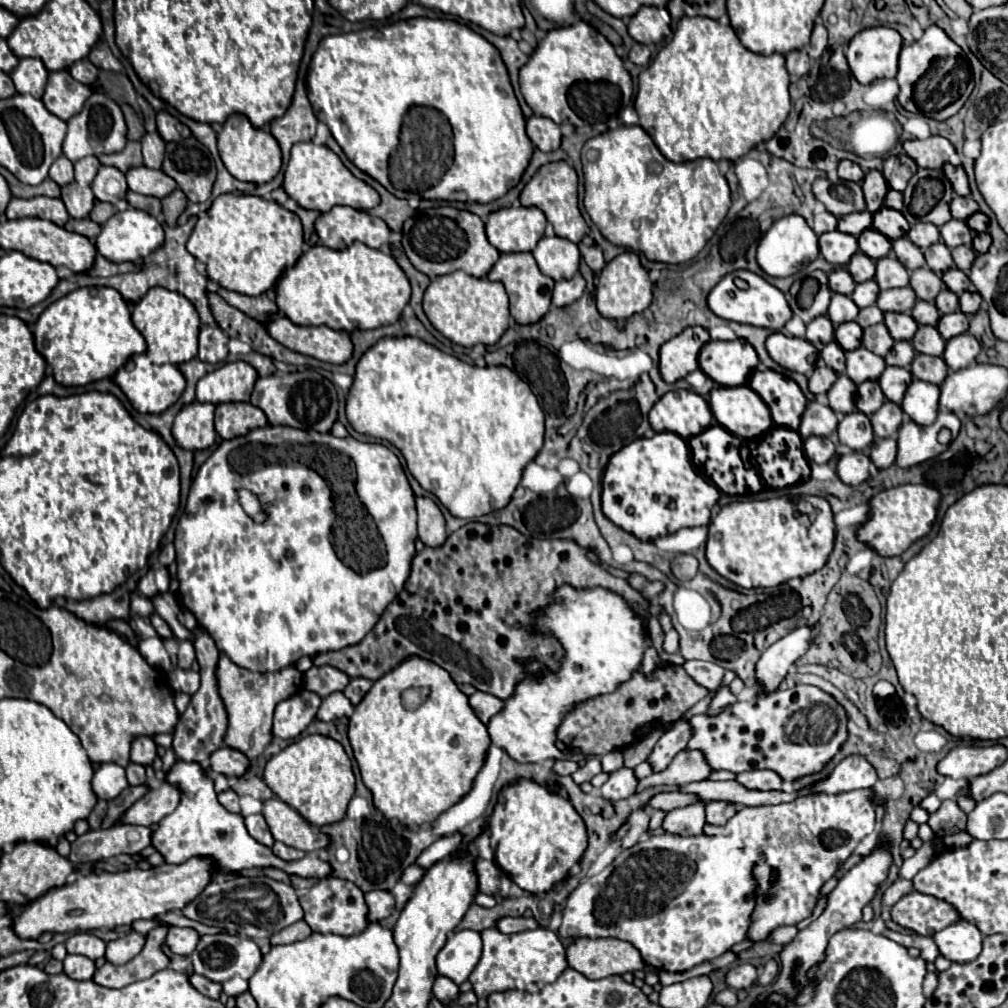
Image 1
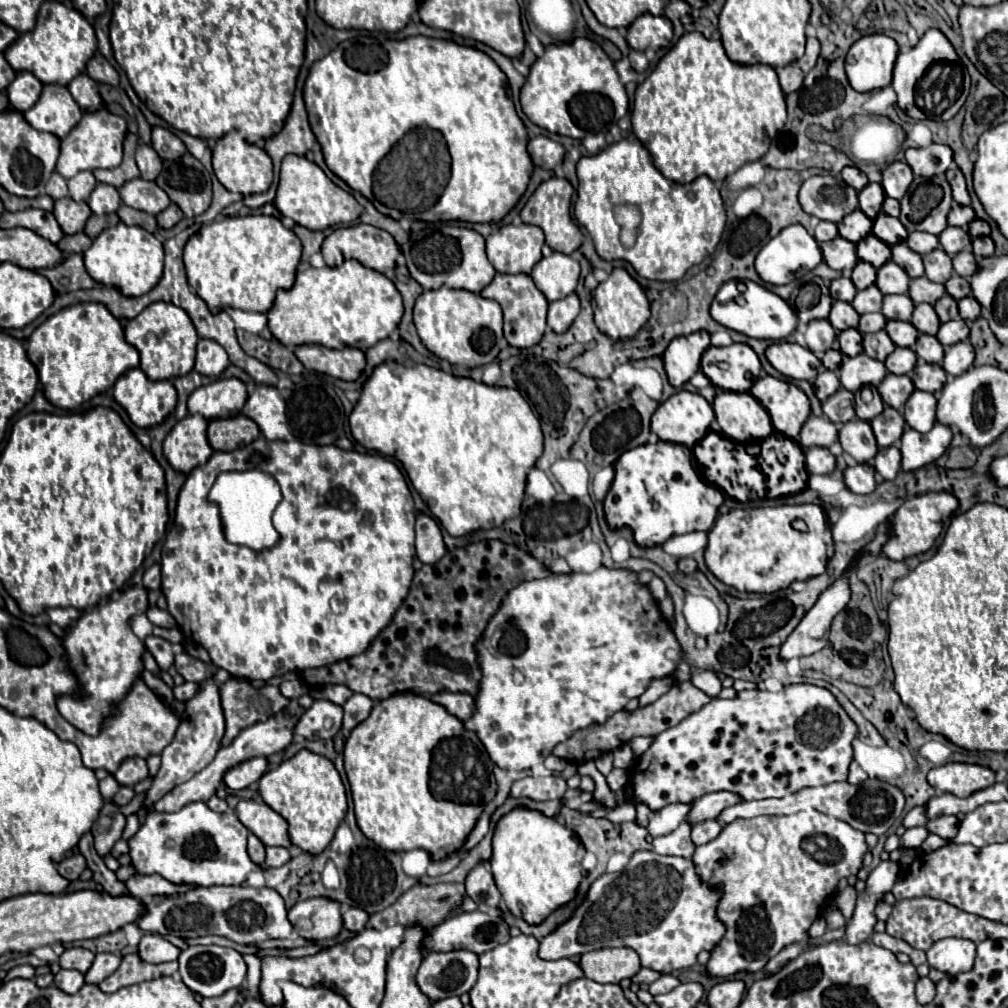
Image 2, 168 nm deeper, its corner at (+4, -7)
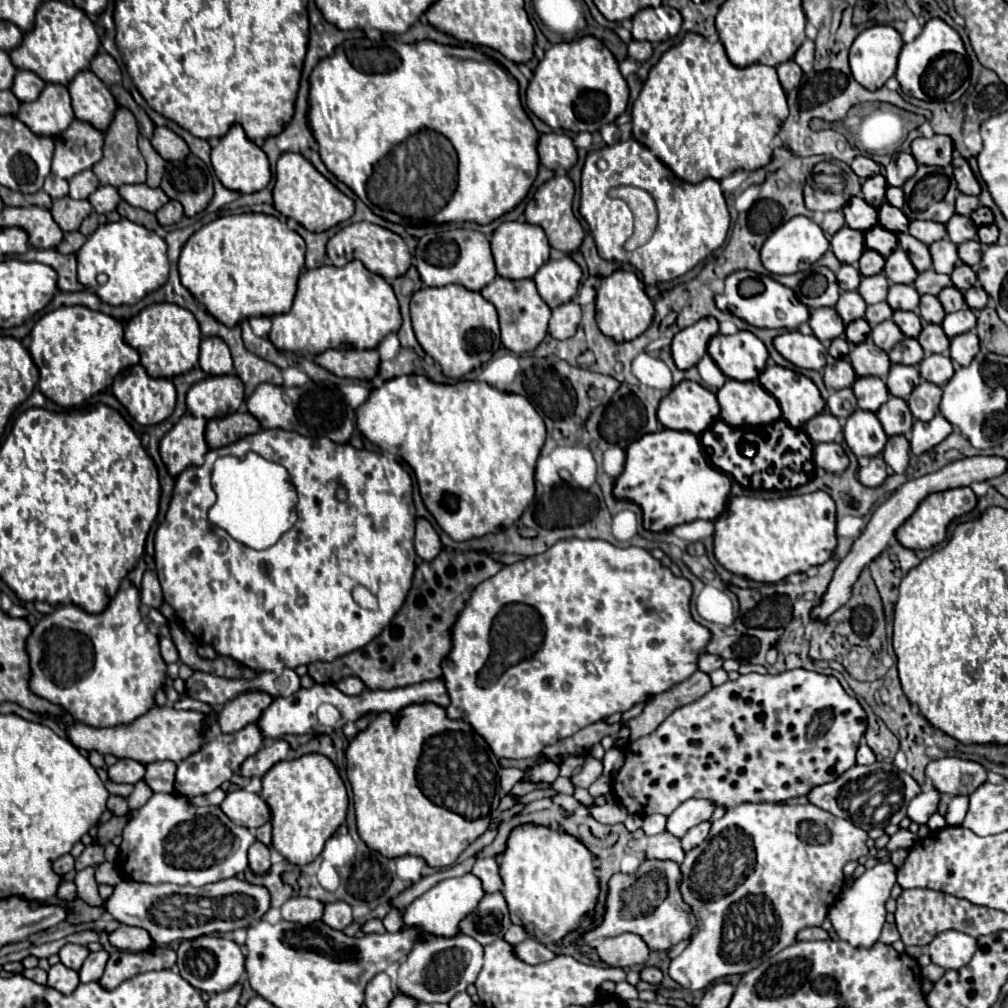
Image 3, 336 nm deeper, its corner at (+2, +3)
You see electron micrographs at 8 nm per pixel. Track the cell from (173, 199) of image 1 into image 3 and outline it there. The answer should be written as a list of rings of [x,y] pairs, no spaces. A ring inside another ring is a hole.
[[[171,200],[167,202],[161,210],[157,210],[157,220],[161,226],[171,226],[171,224],[177,224],[181,218],[183,218],[183,206],[177,202],[177,200]]]

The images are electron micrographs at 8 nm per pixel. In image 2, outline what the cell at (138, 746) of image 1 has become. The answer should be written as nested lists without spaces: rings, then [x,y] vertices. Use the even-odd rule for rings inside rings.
[[[133,756],[133,758],[125,760],[125,762],[121,764],[121,768],[119,768],[113,776],[115,776],[115,780],[117,780],[119,784],[133,786],[133,784],[137,784],[139,780],[147,778],[147,774],[149,774],[149,770],[147,770],[147,760],[145,760],[145,758],[139,758],[139,756]]]

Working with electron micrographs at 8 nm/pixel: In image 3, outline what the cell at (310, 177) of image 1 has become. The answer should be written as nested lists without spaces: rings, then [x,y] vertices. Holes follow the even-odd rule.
[[[285,152],[277,160],[273,200],[275,200],[275,208],[285,218],[293,218],[303,228],[317,232],[317,234],[349,220],[355,212],[355,204],[351,198],[347,198],[325,176],[321,176],[309,160],[305,160],[301,154],[293,154],[293,152]]]

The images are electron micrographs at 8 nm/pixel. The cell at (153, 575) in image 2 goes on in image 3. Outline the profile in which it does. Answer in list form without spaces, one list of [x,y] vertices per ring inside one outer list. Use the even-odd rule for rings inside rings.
[[[145,572],[143,576],[143,586],[141,586],[141,602],[147,608],[161,608],[163,604],[163,592],[159,586],[159,580],[155,576],[155,572]]]

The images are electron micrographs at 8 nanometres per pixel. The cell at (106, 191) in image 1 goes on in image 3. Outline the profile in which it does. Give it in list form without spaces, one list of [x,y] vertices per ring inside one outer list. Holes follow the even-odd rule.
[[[99,186],[91,196],[89,196],[89,202],[93,206],[93,210],[97,214],[109,214],[117,208],[119,204],[119,194],[113,186]]]

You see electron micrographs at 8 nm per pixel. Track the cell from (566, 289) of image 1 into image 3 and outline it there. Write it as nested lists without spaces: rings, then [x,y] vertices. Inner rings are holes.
[[[575,302],[561,304],[551,314],[549,334],[557,340],[567,340],[577,332],[579,320],[581,320],[581,308]]]

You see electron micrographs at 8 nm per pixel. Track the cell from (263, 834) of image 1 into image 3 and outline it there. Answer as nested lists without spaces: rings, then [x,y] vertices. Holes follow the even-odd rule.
[[[255,842],[249,848],[249,868],[253,874],[267,874],[267,870],[271,870],[271,856],[269,856],[269,848],[261,842]]]

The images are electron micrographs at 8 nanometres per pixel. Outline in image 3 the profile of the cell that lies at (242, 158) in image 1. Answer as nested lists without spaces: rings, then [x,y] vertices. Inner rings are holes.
[[[235,124],[223,138],[219,138],[217,146],[211,150],[211,164],[215,170],[215,176],[221,180],[221,184],[229,190],[241,192],[241,194],[253,194],[263,190],[269,180],[271,180],[271,170],[269,170],[269,160],[265,156],[265,152],[251,142],[243,128],[239,124]]]

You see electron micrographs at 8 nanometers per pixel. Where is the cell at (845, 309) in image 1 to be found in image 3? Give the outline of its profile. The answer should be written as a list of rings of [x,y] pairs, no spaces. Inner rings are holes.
[[[841,292],[839,302],[835,304],[835,310],[843,318],[843,322],[849,324],[853,320],[863,318],[863,314],[867,310],[867,304],[865,304],[865,300],[861,298],[859,292]]]

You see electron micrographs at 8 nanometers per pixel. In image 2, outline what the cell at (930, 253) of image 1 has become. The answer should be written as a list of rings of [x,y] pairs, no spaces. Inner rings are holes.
[[[939,246],[933,252],[923,256],[923,264],[925,264],[925,276],[933,282],[945,284],[951,276],[953,276],[953,266],[951,266],[951,258],[945,254],[945,250]]]

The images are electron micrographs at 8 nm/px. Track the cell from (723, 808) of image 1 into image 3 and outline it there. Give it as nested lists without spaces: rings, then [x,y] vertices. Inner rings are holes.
[[[701,822],[701,824],[693,826],[693,828],[691,828],[683,838],[681,838],[681,846],[683,846],[683,850],[689,852],[689,850],[693,850],[695,846],[699,846],[699,844],[707,838],[709,828],[711,828],[709,822]]]

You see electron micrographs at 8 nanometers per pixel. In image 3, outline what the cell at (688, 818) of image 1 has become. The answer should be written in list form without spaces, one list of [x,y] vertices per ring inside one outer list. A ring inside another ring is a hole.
[[[669,832],[657,834],[649,838],[649,846],[645,852],[645,858],[655,858],[655,860],[673,860],[677,864],[683,862],[685,852],[681,848],[681,840],[671,836]]]

